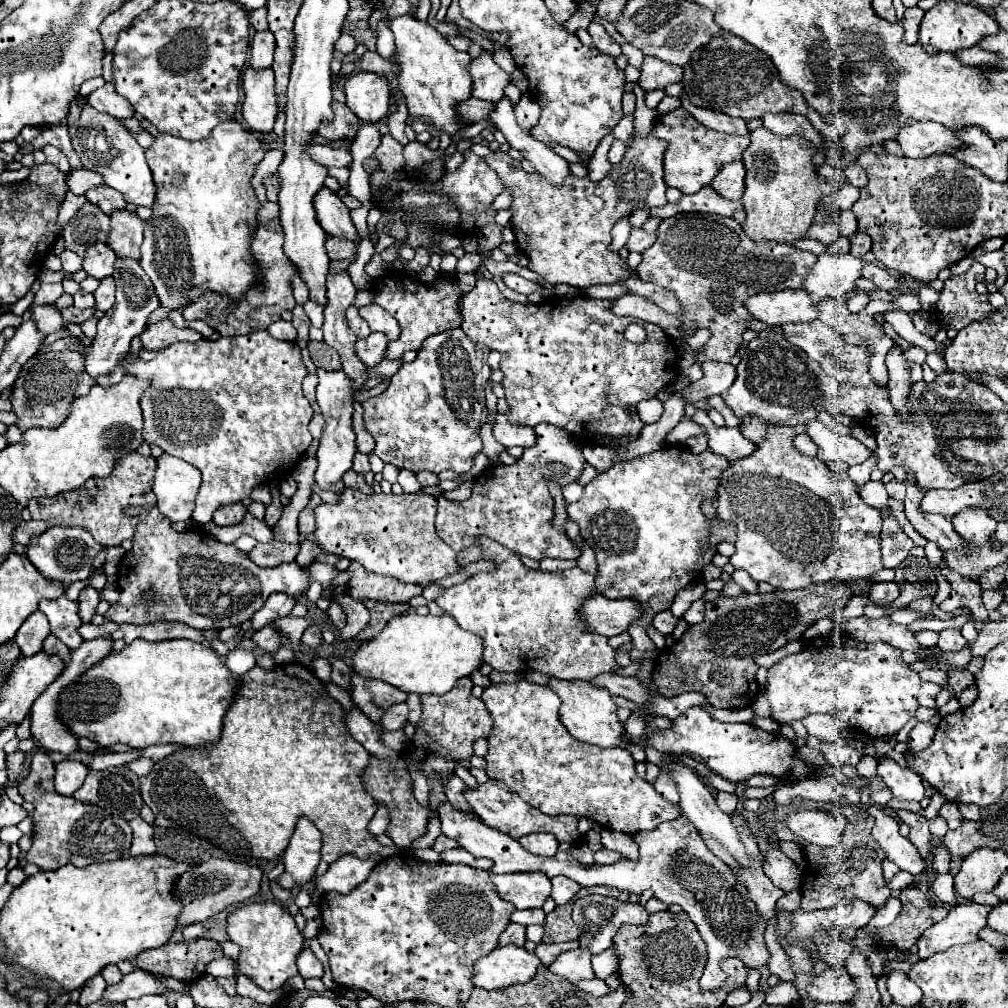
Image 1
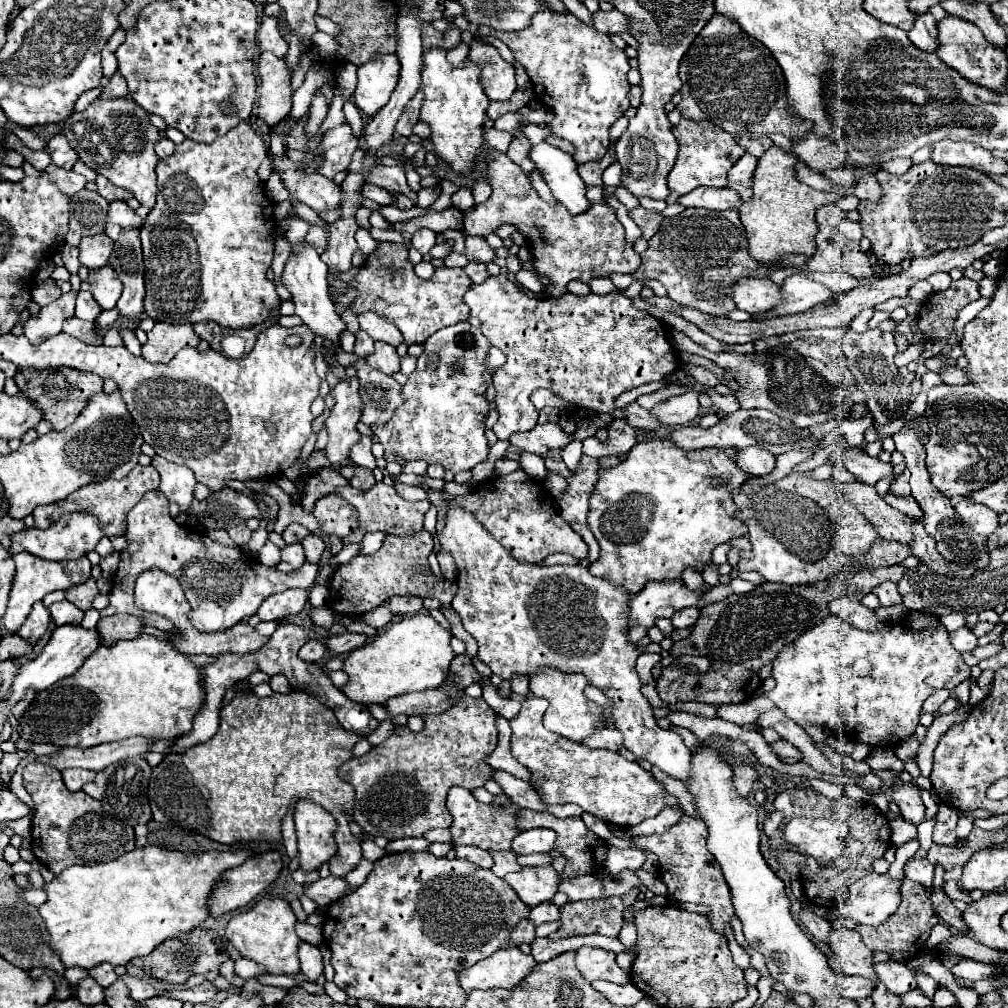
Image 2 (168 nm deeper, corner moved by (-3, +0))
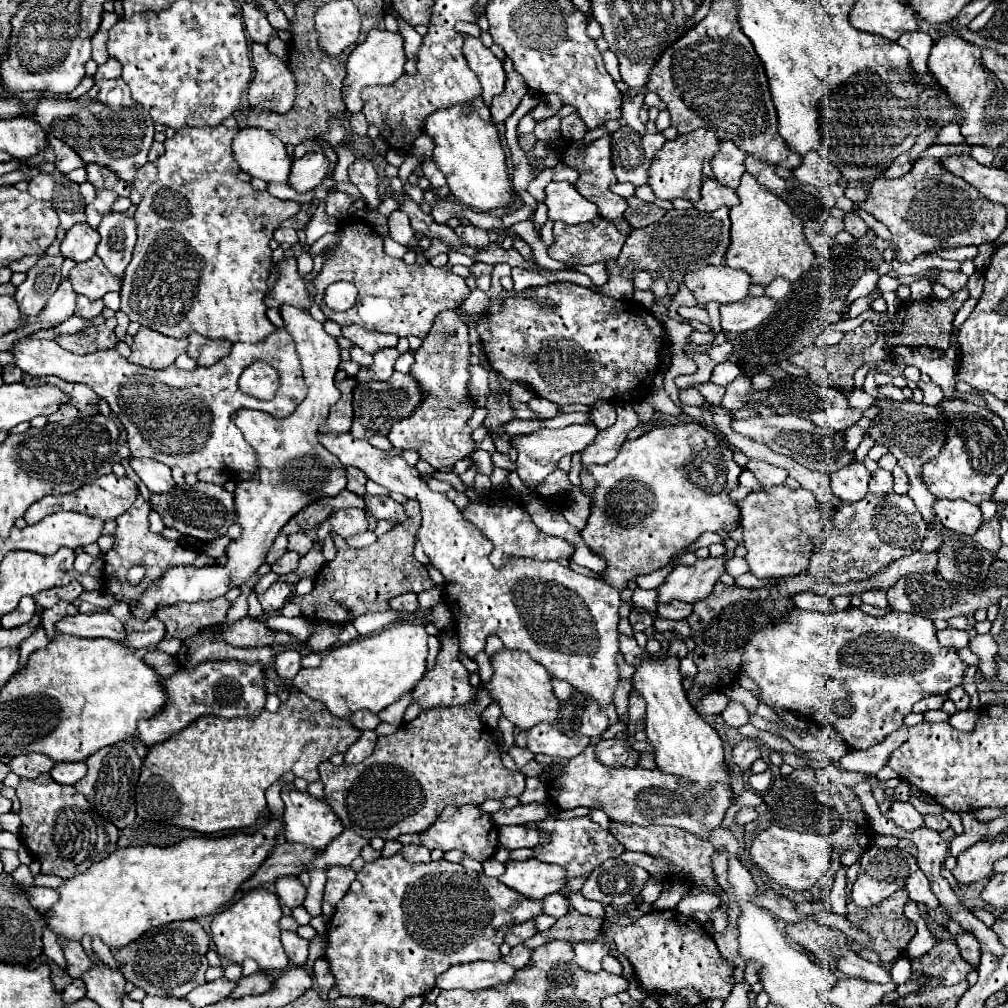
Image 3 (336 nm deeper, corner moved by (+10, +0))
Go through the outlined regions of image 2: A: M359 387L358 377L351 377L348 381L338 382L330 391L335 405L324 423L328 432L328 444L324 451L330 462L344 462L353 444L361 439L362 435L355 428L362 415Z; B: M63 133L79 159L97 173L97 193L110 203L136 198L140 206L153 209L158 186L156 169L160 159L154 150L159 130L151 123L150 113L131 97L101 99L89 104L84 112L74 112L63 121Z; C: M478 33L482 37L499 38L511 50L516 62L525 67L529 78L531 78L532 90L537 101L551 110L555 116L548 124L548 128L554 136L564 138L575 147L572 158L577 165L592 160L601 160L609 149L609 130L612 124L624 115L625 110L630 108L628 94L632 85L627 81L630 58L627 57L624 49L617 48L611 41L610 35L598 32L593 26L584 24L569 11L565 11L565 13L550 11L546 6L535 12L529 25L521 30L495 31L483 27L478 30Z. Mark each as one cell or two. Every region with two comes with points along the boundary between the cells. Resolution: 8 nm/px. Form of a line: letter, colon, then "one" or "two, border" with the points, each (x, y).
A: one
B: two, border (97, 175), (100, 172), (114, 185), (127, 189), (134, 196)
C: one

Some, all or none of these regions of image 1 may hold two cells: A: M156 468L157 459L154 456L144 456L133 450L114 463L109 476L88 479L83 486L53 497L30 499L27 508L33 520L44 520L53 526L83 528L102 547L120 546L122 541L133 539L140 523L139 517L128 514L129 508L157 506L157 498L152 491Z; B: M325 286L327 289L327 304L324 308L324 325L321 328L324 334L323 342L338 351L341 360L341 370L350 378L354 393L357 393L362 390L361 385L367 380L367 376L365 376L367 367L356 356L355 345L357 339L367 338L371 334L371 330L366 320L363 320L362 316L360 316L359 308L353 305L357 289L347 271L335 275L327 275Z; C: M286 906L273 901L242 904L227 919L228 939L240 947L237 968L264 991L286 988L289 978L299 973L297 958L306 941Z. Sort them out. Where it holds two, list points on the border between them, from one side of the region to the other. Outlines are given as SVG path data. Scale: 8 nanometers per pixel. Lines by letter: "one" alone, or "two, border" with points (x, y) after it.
A: one
B: two, border (352, 305), (345, 310), (344, 317), (349, 329), (357, 338)
C: one

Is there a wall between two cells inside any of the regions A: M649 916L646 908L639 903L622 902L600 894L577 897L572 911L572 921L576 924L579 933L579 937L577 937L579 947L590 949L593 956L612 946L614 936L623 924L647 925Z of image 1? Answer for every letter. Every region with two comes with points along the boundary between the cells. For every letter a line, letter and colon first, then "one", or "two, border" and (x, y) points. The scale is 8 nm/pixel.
A: one

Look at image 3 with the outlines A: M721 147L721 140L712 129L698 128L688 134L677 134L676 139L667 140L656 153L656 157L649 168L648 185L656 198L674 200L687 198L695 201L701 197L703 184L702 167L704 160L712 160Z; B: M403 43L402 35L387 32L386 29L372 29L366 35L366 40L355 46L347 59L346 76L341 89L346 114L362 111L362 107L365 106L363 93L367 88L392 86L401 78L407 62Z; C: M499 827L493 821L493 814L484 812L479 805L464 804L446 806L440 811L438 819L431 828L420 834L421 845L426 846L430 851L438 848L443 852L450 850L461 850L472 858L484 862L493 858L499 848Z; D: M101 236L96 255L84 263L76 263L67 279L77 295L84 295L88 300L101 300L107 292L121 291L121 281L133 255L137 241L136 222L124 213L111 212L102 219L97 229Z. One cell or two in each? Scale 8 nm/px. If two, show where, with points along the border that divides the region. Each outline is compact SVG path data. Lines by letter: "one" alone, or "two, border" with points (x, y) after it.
A: one
B: one
C: one
D: two, border (96, 255), (107, 268), (121, 280)

